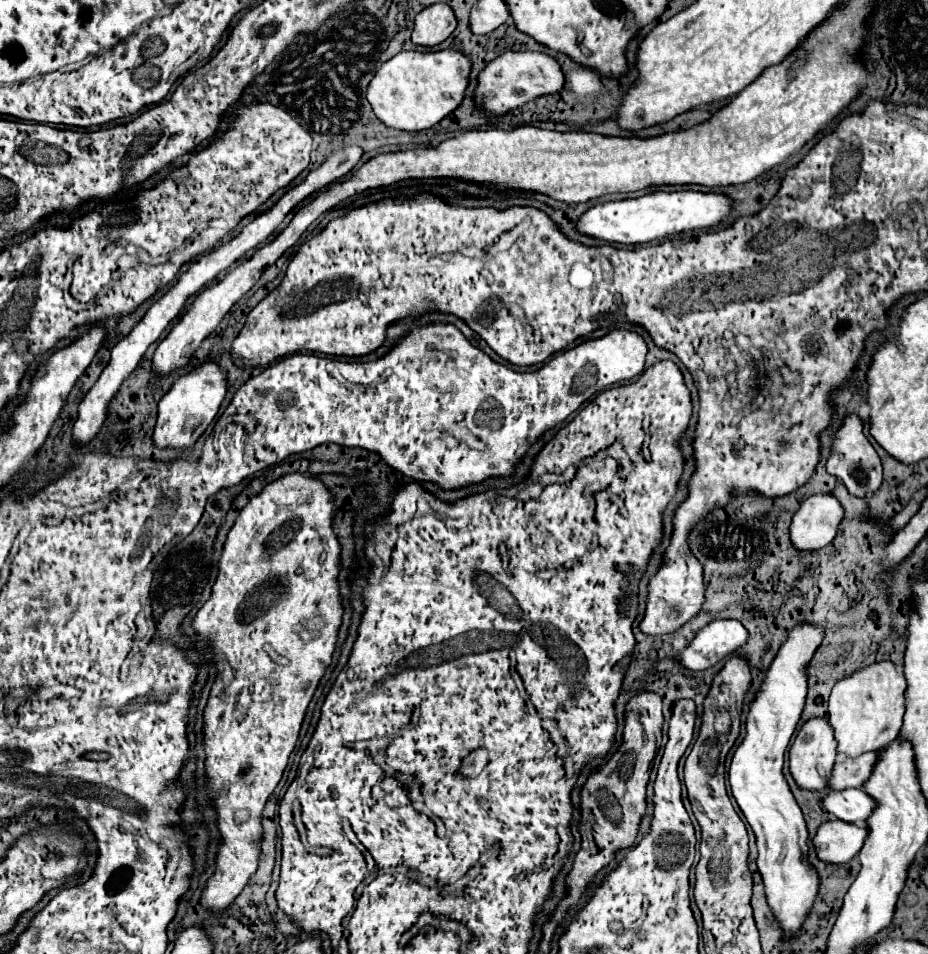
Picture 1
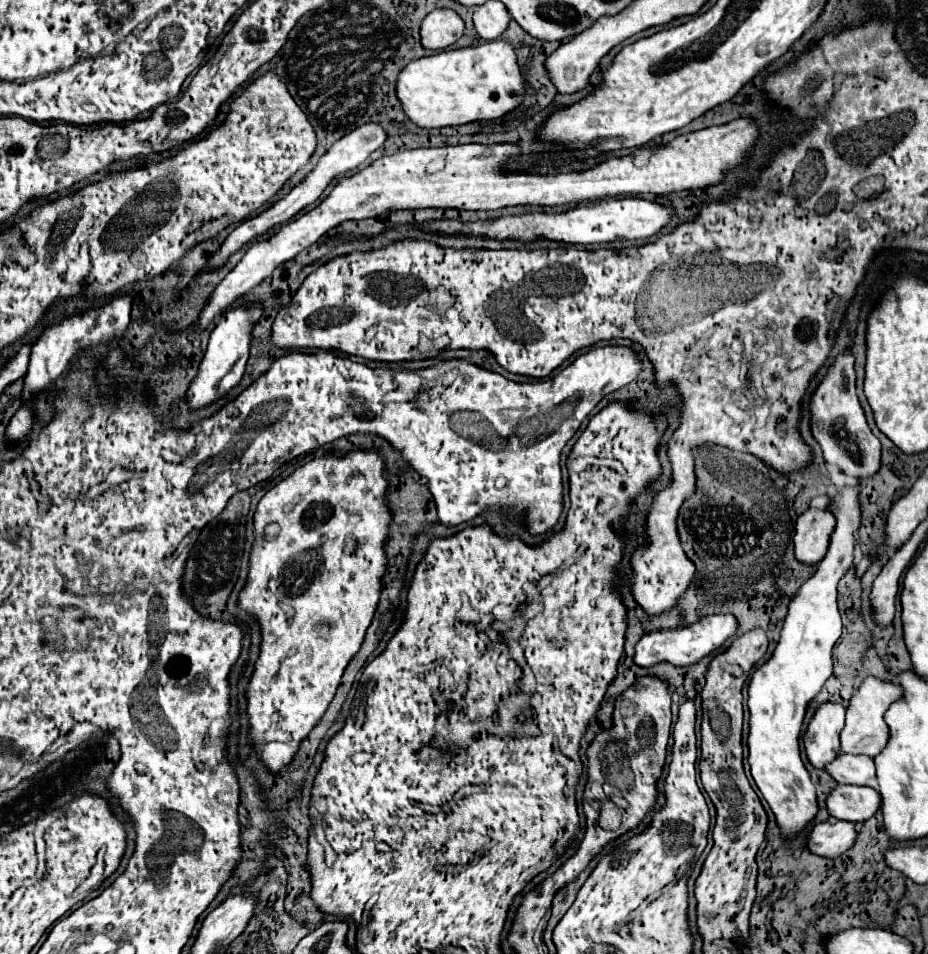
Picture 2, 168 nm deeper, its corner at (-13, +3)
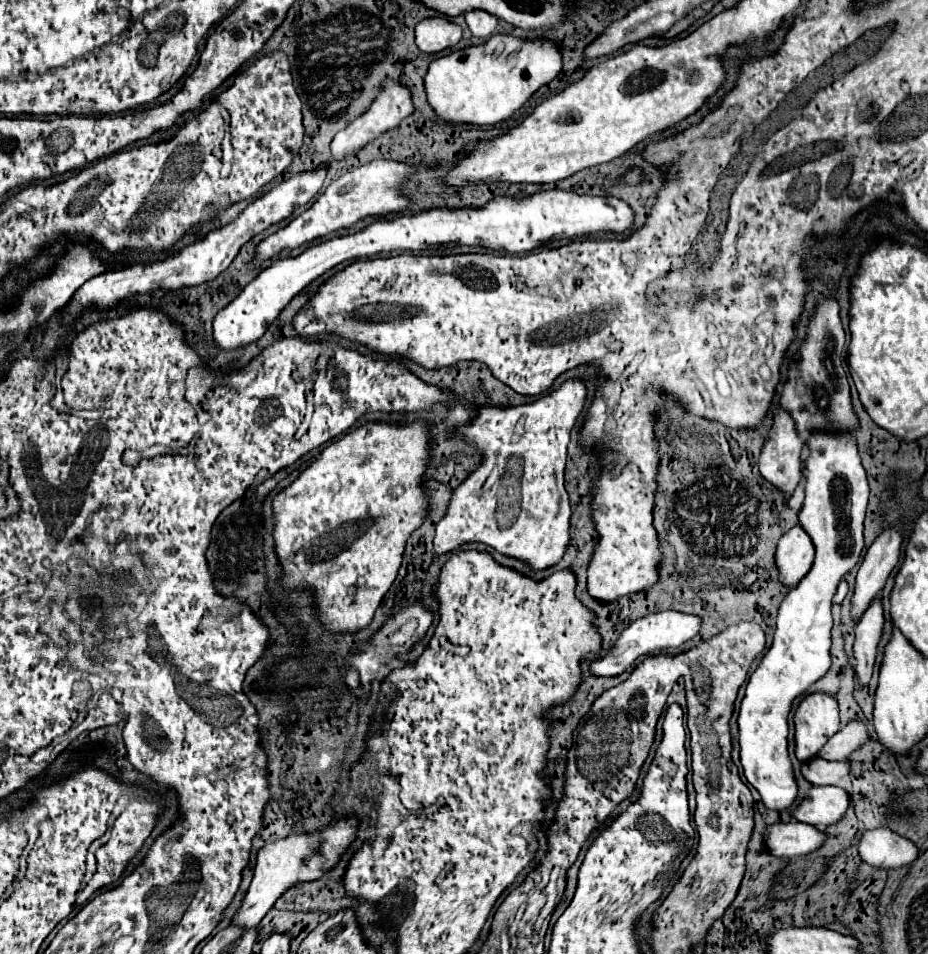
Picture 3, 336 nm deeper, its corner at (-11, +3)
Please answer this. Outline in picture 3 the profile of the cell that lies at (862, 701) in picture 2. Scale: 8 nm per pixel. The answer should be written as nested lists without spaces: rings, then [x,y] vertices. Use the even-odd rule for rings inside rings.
[[[851,721],[847,727],[837,731],[823,749],[819,749],[817,757],[827,759],[827,761],[843,761],[853,753],[859,745],[863,745],[869,739],[867,727],[861,721]]]

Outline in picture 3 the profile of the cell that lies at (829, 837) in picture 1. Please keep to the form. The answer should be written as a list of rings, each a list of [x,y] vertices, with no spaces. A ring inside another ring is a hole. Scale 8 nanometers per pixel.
[[[799,821],[775,823],[767,827],[765,845],[771,855],[781,859],[791,859],[819,849],[825,837],[827,837],[825,833],[817,831],[813,825],[807,823],[799,823]]]

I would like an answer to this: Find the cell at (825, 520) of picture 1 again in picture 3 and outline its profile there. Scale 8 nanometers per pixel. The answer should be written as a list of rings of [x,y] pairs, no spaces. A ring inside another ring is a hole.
[[[803,527],[789,529],[777,545],[775,553],[775,565],[779,571],[779,581],[785,587],[795,587],[795,583],[801,581],[801,577],[811,569],[813,565],[813,543],[811,537],[803,531]]]

